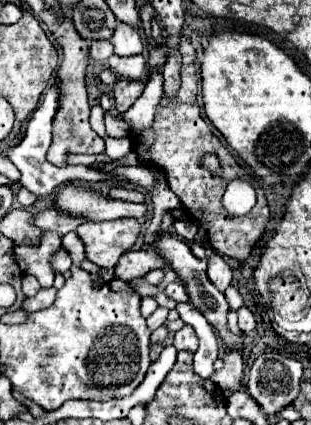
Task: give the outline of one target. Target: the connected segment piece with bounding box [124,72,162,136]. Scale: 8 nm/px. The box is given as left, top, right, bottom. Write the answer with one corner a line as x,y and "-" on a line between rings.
158,72
152,74
152,78
146,84
144,94
136,100
136,104
124,114
124,120
130,126
130,132
136,136
140,130
146,130
154,122
156,106
162,98
162,76

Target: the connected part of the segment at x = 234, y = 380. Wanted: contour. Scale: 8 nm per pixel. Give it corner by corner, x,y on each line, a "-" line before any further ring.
228,350
224,354
224,366
222,370
214,372
212,374
212,382
222,388
222,390
240,390
240,382
242,382
242,368
244,368
244,362
242,362
242,356
240,352
232,352

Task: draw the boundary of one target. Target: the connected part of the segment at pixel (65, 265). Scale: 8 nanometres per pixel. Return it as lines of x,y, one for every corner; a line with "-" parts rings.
62,248
62,252
60,254
56,254
56,260
52,260
52,266
54,266
54,270
56,272
68,272
70,270
70,264
72,264
72,260
70,260
70,254

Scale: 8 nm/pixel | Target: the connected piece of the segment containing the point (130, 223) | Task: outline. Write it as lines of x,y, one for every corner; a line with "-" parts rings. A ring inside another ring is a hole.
120,220
80,224
76,230
86,248
86,258
100,268
114,268
118,258
128,252
138,238
138,220

